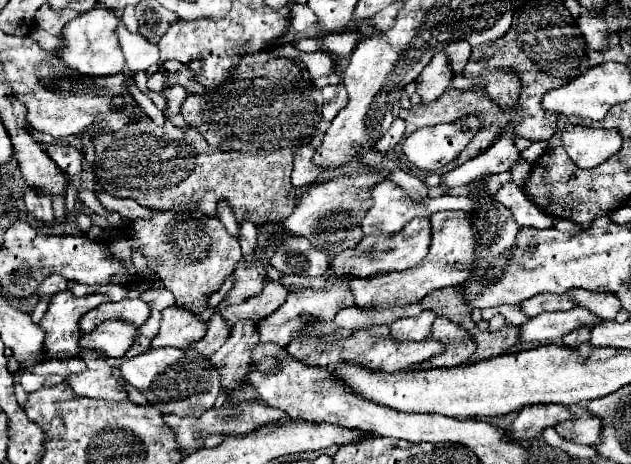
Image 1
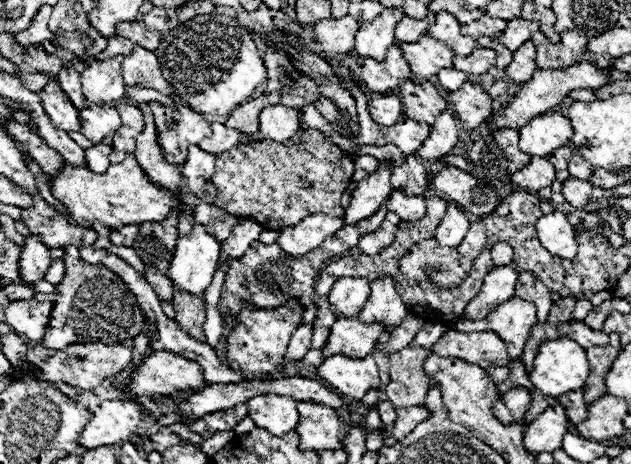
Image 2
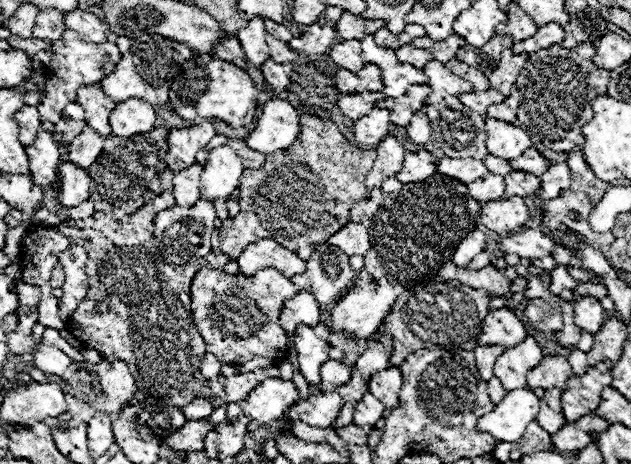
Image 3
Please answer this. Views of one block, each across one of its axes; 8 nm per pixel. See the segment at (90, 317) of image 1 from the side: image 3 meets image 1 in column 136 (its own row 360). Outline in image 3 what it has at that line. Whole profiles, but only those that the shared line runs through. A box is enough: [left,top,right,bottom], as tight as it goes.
[294,324,328,380]

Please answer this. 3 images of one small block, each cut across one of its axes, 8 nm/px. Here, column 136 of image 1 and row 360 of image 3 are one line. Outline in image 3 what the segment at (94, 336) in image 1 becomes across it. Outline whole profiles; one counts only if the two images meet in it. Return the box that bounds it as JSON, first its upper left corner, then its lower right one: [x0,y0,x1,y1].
[320,360,352,392]

